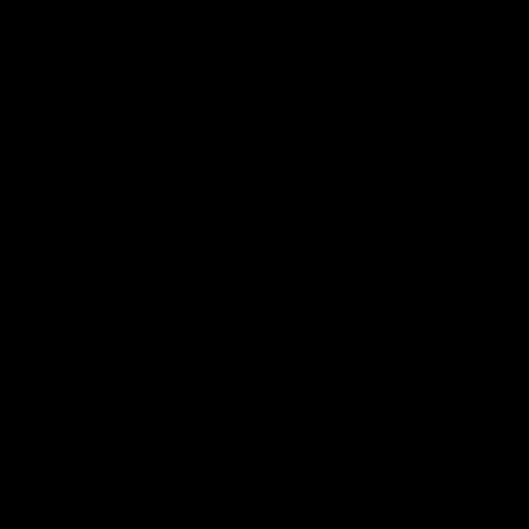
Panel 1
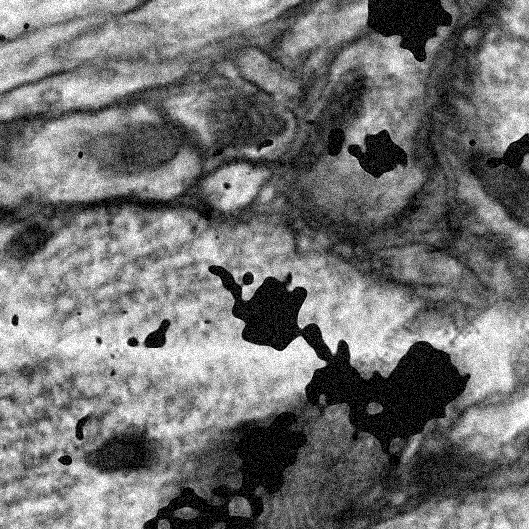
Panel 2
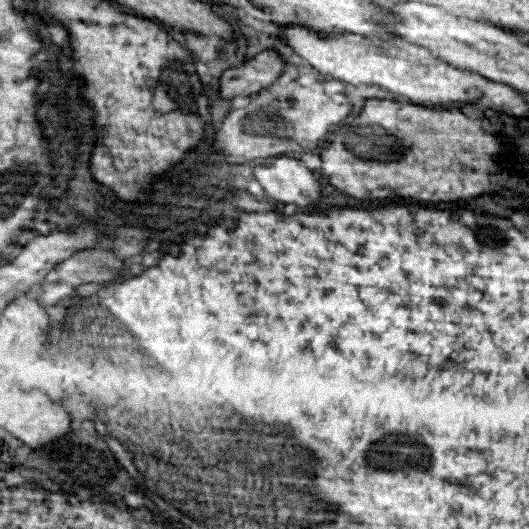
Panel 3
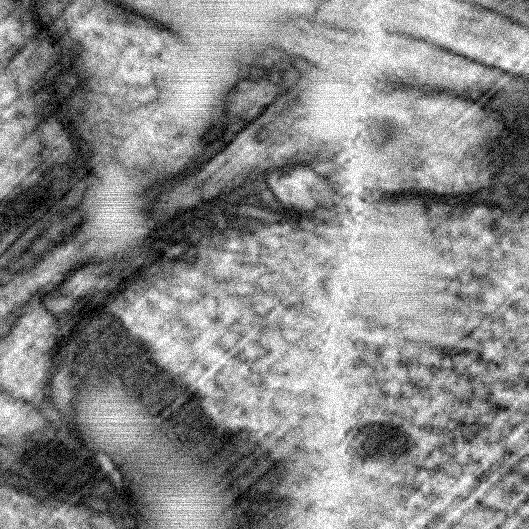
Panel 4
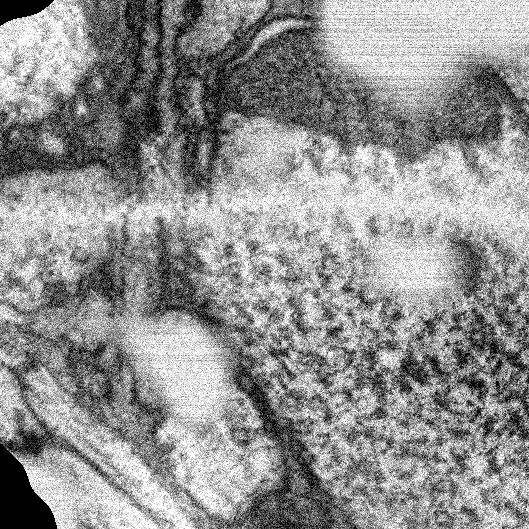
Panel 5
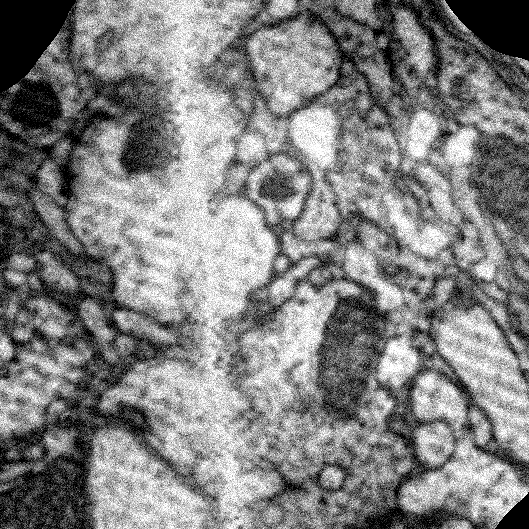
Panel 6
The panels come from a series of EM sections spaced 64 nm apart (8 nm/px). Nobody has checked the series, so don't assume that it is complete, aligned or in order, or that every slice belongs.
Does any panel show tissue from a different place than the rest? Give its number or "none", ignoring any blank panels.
6

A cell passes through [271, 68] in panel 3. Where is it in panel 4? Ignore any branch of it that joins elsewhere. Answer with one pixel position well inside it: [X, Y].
[249, 100]

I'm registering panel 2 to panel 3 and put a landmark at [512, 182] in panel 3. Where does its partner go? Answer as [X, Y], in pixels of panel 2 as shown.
[13, 184]

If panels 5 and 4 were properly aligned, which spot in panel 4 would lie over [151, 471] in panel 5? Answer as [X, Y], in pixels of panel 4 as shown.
[394, 68]

